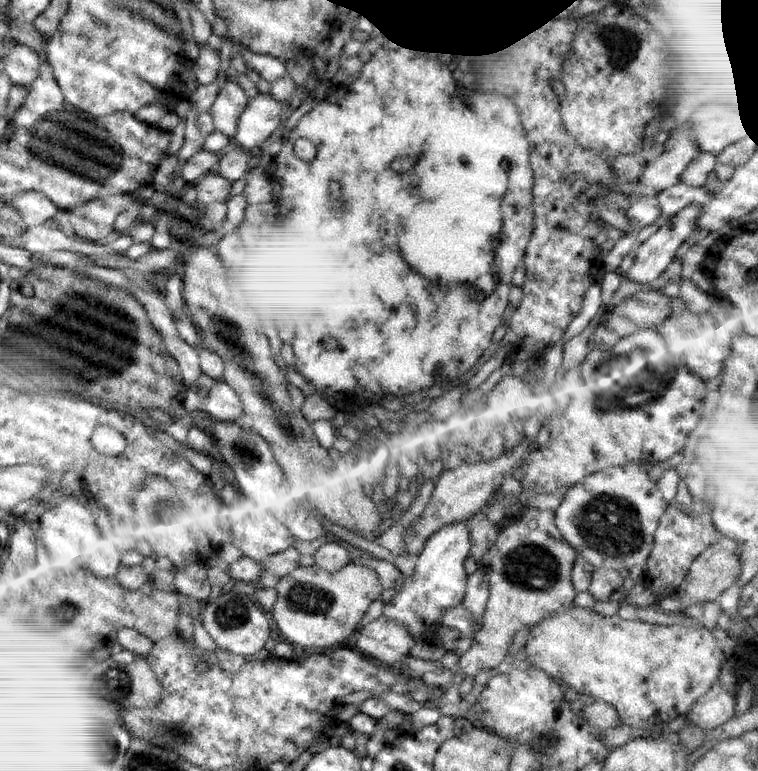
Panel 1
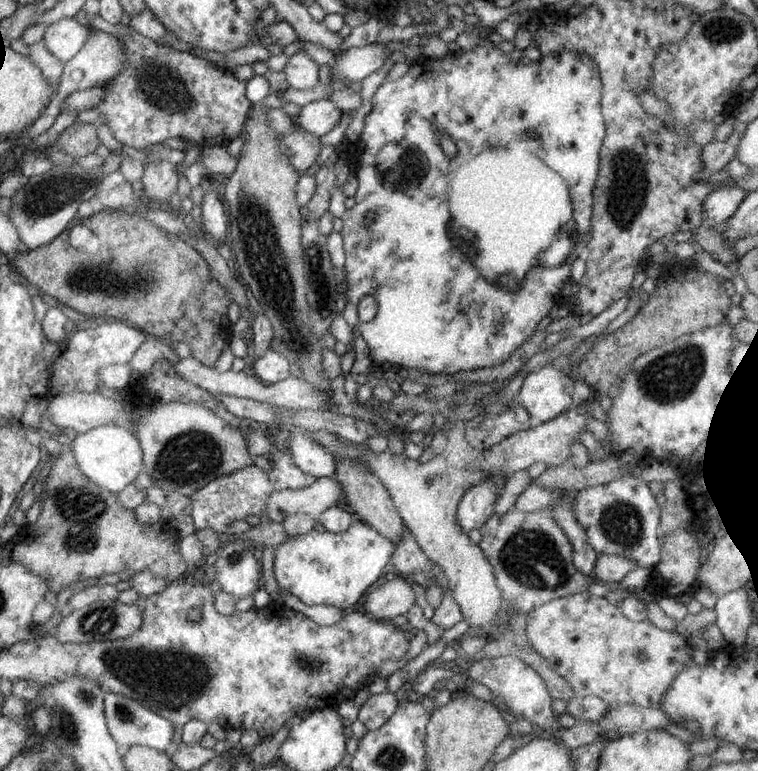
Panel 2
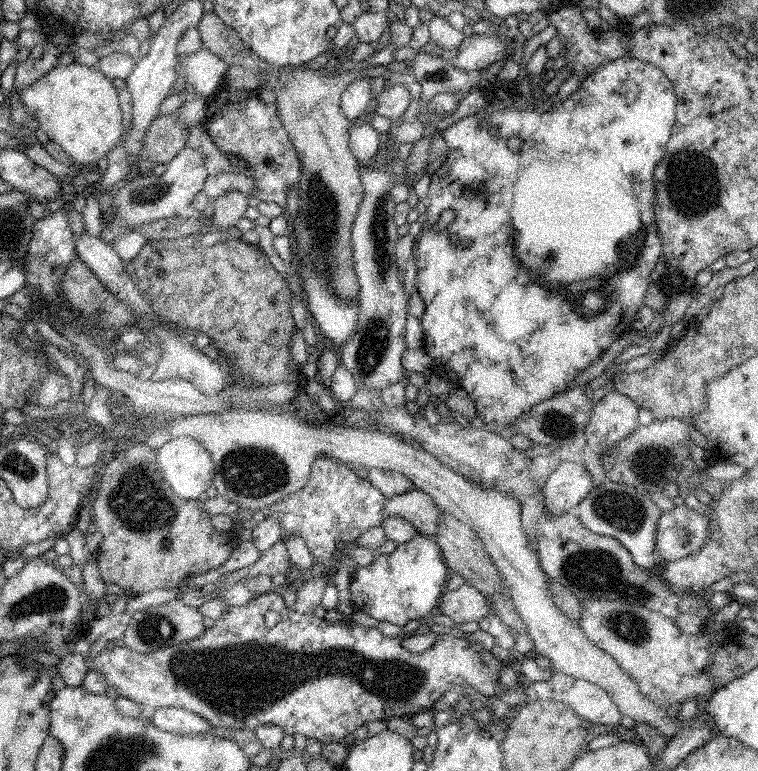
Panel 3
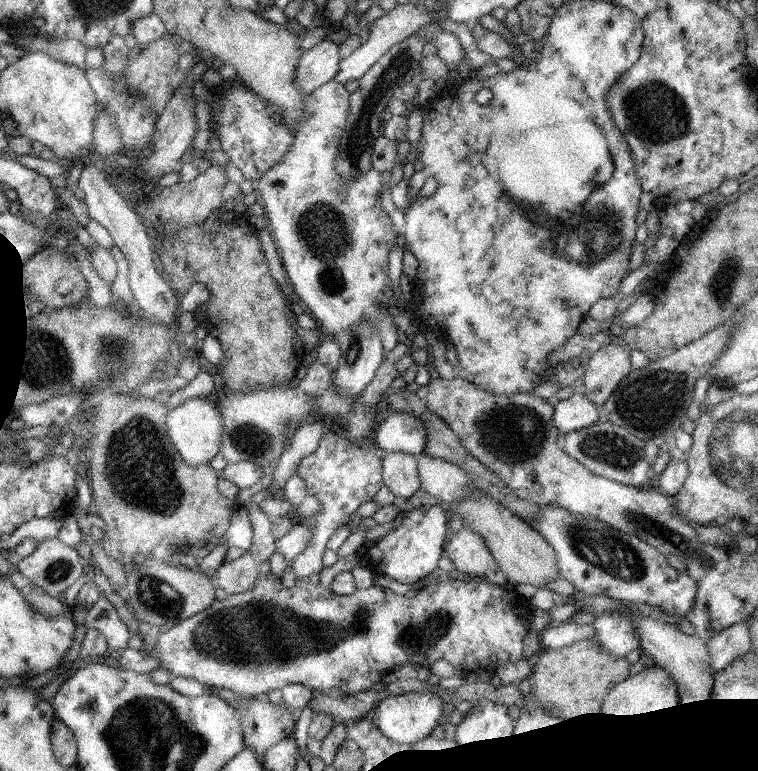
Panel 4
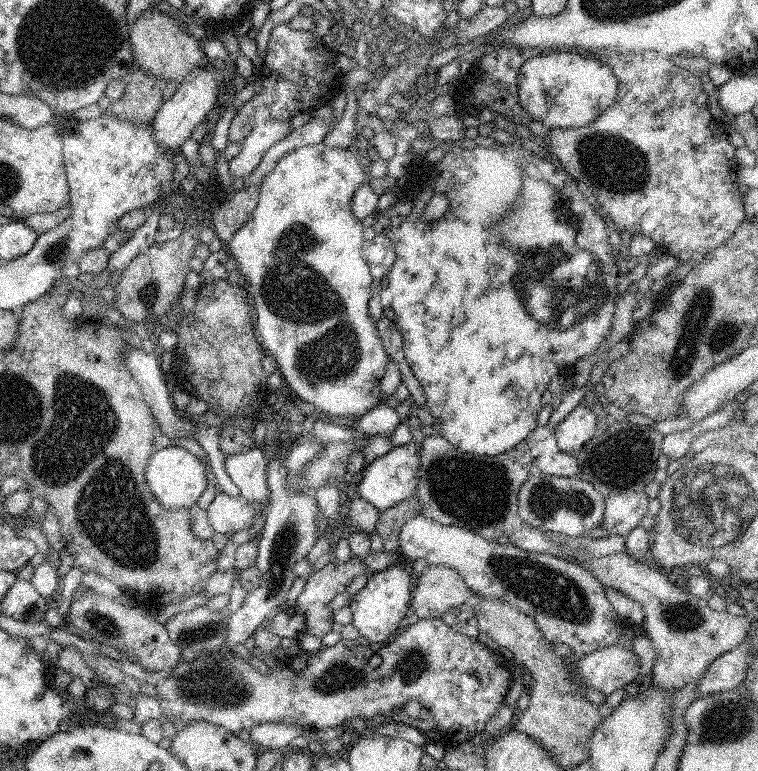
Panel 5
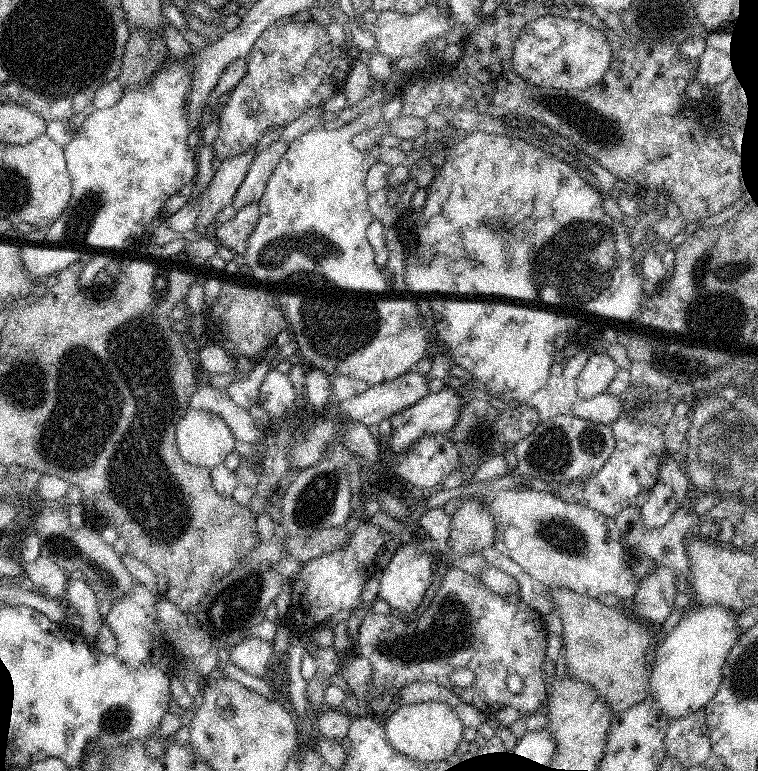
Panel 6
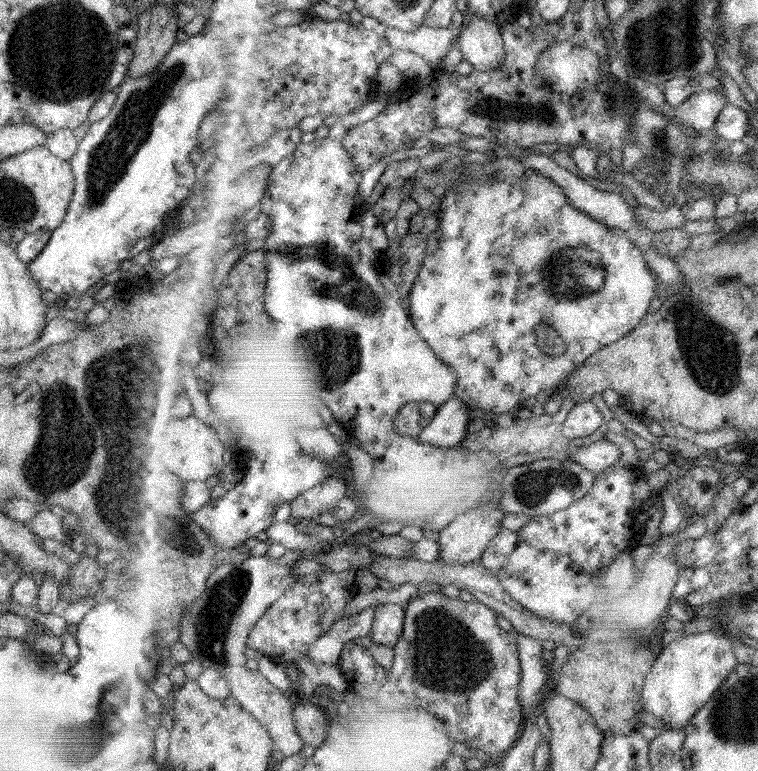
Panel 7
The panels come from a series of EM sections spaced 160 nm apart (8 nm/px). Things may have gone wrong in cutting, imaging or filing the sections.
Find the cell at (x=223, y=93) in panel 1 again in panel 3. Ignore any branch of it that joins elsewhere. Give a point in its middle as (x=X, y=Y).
(x=356, y=100)

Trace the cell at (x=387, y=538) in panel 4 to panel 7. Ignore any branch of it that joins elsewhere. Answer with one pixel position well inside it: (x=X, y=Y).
(x=387, y=624)

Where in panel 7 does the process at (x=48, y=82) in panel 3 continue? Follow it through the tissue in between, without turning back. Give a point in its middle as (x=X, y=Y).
(x=32, y=192)

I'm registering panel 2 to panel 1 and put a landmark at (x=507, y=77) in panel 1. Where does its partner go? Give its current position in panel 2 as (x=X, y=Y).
(x=584, y=63)

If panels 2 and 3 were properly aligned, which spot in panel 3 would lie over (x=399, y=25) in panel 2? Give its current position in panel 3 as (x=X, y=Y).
(x=469, y=39)

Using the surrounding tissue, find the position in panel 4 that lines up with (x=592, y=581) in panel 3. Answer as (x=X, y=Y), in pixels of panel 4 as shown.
(x=597, y=525)

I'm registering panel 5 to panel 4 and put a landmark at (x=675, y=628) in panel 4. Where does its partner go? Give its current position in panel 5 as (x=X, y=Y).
(x=642, y=685)

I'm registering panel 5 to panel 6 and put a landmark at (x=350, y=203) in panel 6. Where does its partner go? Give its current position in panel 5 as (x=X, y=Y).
(x=349, y=212)

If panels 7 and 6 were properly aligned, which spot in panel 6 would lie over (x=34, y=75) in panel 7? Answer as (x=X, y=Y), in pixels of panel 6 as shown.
(x=29, y=67)

